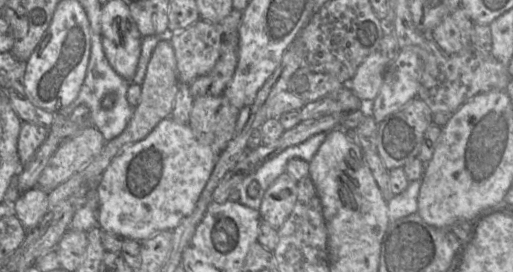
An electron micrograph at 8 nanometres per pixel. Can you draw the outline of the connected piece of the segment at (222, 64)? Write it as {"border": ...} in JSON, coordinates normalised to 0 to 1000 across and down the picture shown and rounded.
{"border":[[[466,114],[448,121],[433,162],[431,202],[417,250],[370,313],[370,342],[390,353],[427,353],[454,287],[464,232]]]}

